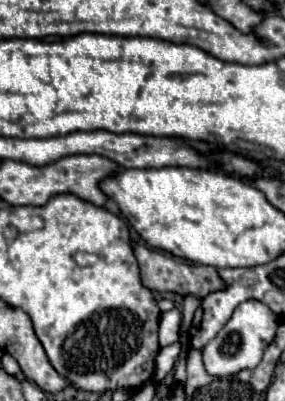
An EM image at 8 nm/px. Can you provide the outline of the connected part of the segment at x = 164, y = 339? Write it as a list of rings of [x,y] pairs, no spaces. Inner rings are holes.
[[[170,310],[170,312],[164,312],[160,316],[160,338],[158,338],[158,344],[164,348],[168,344],[174,344],[180,336],[180,322],[182,322],[182,314],[180,310]]]

